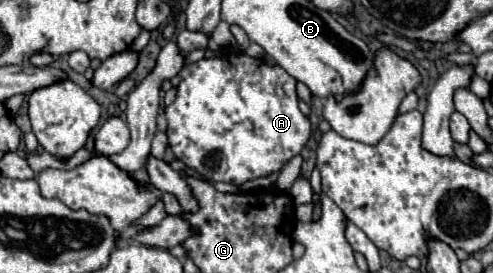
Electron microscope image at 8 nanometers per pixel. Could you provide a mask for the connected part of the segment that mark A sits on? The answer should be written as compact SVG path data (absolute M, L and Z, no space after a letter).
M232 51L186 65L180 71L176 99L166 107L166 135L174 157L212 183L226 181L232 185L242 185L244 181L280 171L294 155L304 149L312 135L310 121L298 107L296 83L298 81L288 75L274 59L250 57L244 51Z

